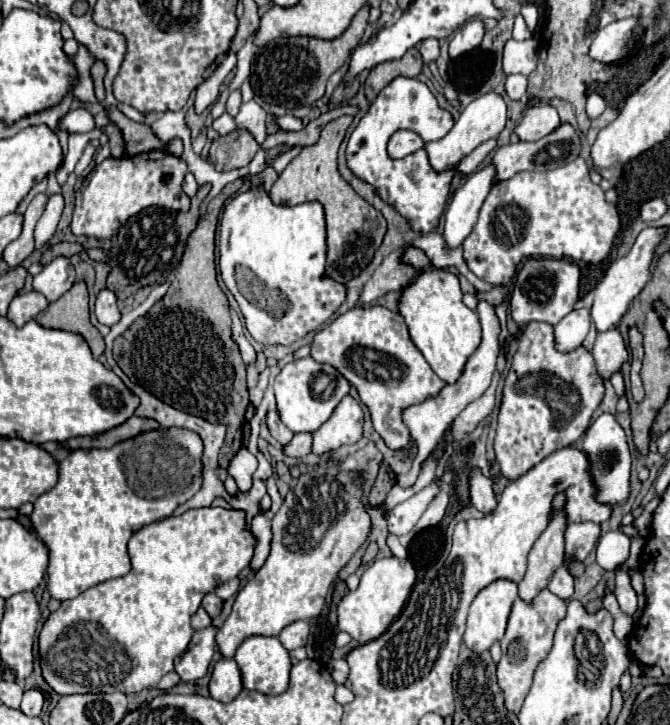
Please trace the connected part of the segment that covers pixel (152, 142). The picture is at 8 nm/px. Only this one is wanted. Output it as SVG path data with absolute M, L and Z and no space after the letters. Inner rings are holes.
M108 107L108 115L110 115L112 123L116 123L122 129L122 133L126 135L130 155L140 155L140 153L154 151L154 149L168 149L168 145L152 131L150 125L128 119L116 107Z

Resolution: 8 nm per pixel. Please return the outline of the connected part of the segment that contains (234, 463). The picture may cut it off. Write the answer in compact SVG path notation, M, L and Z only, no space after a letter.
M242 447L242 449L234 455L234 459L230 461L228 473L236 479L240 491L246 491L246 489L250 487L250 483L252 483L252 473L256 471L256 467L258 467L256 457L254 457L246 447Z

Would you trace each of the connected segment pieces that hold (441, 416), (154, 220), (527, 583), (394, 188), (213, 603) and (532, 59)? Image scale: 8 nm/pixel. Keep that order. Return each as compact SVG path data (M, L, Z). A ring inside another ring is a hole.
M478 311L480 315L480 323L482 323L482 343L480 347L468 357L468 363L464 367L464 375L460 375L460 379L452 385L446 385L436 397L424 401L424 403L418 403L418 405L412 405L404 411L404 423L408 425L412 437L418 441L418 459L416 463L422 463L432 447L440 441L444 429L454 421L454 417L468 405L472 403L474 399L478 399L490 385L490 379L492 379L492 373L496 369L496 357L498 357L498 333L500 329L498 327L488 327L486 325L486 319L482 319L482 311Z
M204 185L198 189L198 193L192 199L192 207L186 213L170 213L162 207L148 207L144 211L140 211L138 215L134 215L132 219L128 219L118 235L112 239L112 247L108 251L94 247L94 249L84 249L84 245L80 243L56 243L56 245L48 245L42 253L40 263L50 263L54 257L64 255L64 257L72 257L74 253L82 253L86 251L90 255L90 259L100 261L100 263L108 263L110 265L110 273L108 273L108 281L106 287L110 291L116 293L118 299L128 299L130 295L134 295L136 291L140 291L142 287L150 287L150 285L158 285L164 283L180 265L180 259L184 255L184 247L188 241L188 235L196 229L198 225L198 217L200 217L200 203L202 199L208 195L210 185Z
M556 495L554 513L548 529L540 535L528 555L528 571L524 579L518 583L518 597L526 603L532 603L536 595L548 587L548 579L552 579L552 571L564 565L564 529L566 515L562 513L564 495Z
M396 77L370 103L366 115L360 119L358 127L352 131L348 139L348 147L346 147L348 167L360 179L372 183L378 195L410 221L410 227L414 231L430 233L438 227L454 171L436 173L428 165L426 149L418 149L402 159L392 159L386 151L386 143L396 129L410 129L418 133L424 139L424 143L438 141L452 129L452 125L454 125L452 115L438 107L436 97L432 95L426 83L422 83L416 77L414 79Z
M208 593L208 595L204 597L204 601L202 601L202 607L206 609L206 613L208 613L212 619L216 619L216 617L222 613L224 601L222 601L216 593Z
M510 39L504 45L502 53L502 67L504 73L522 73L530 75L536 69L536 51L538 51L538 41L536 39L524 39L516 41Z

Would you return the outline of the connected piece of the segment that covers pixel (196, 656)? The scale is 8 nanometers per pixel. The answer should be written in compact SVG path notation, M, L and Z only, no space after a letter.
M214 627L194 631L188 649L182 653L182 657L176 659L176 673L182 681L196 681L206 675L214 655L214 635Z

